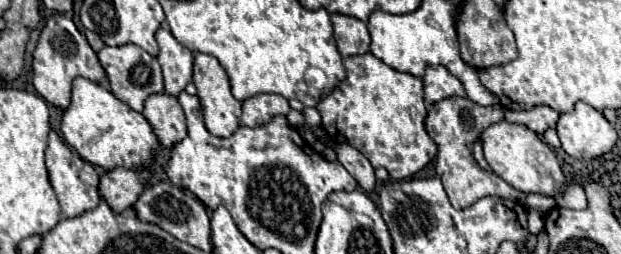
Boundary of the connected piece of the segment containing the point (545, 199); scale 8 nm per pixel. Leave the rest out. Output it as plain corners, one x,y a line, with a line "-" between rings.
529,194
525,200
525,206
531,210
539,210
539,212
549,212
553,208
553,198
549,196
541,196
541,194

